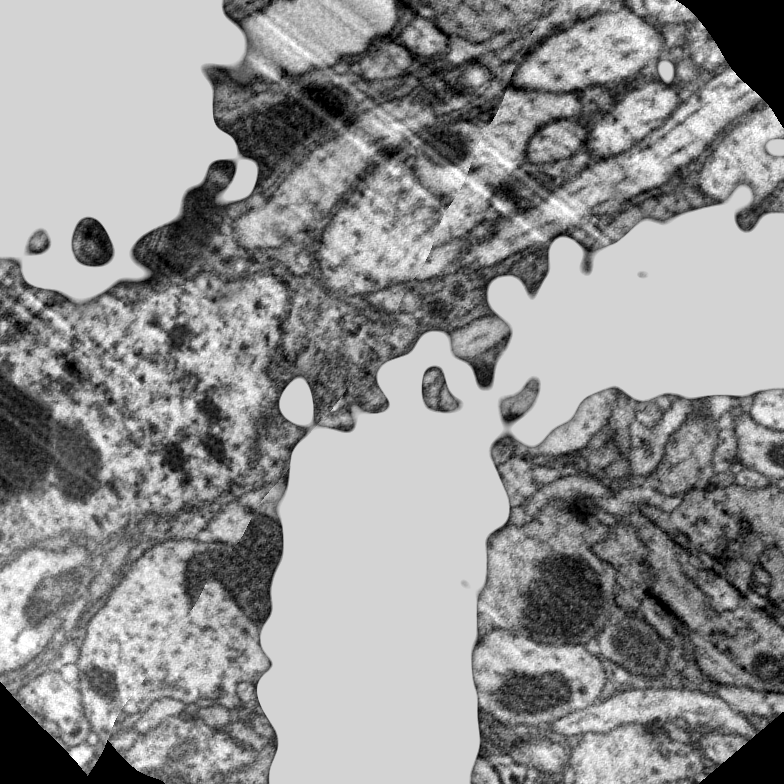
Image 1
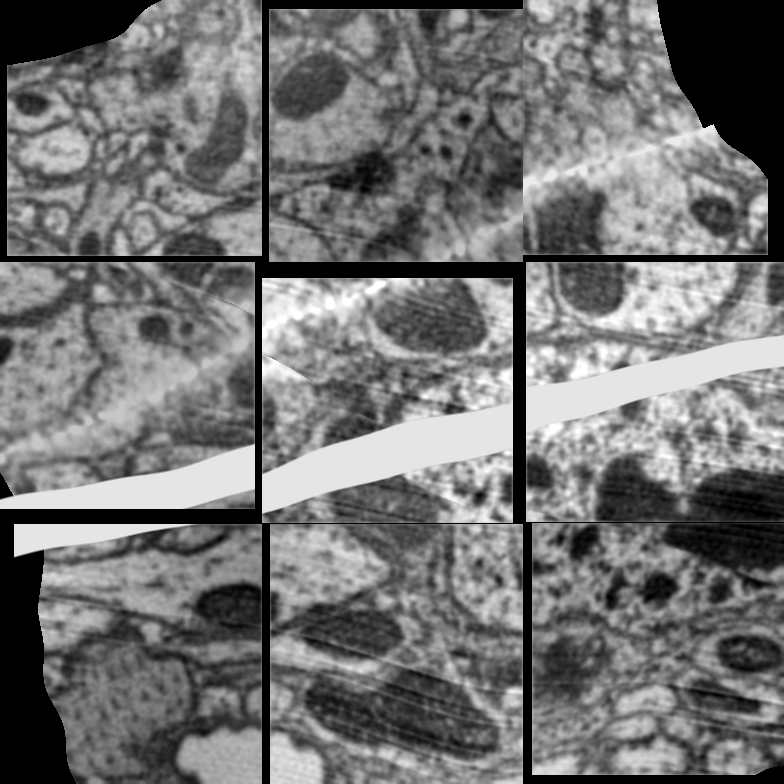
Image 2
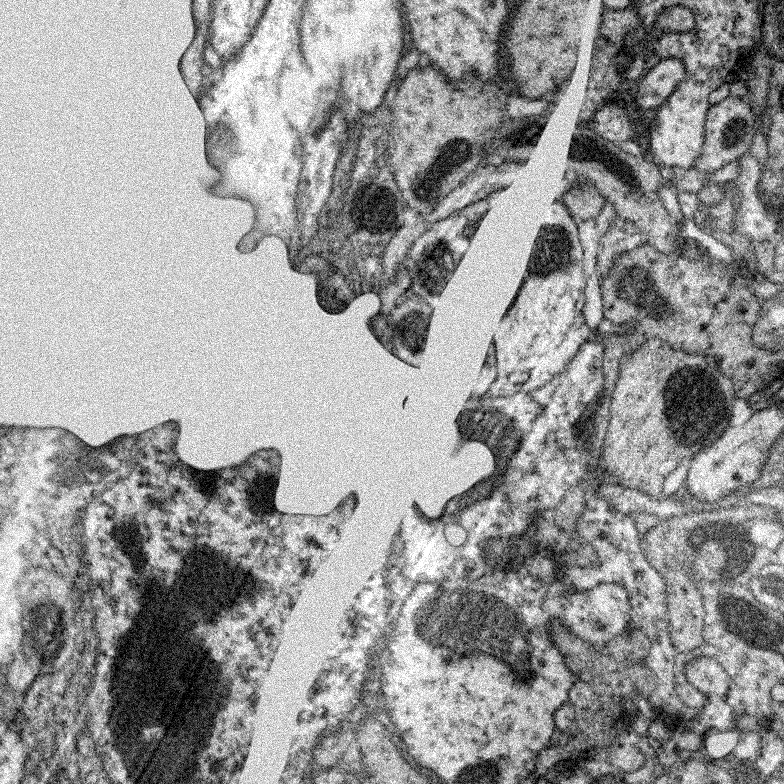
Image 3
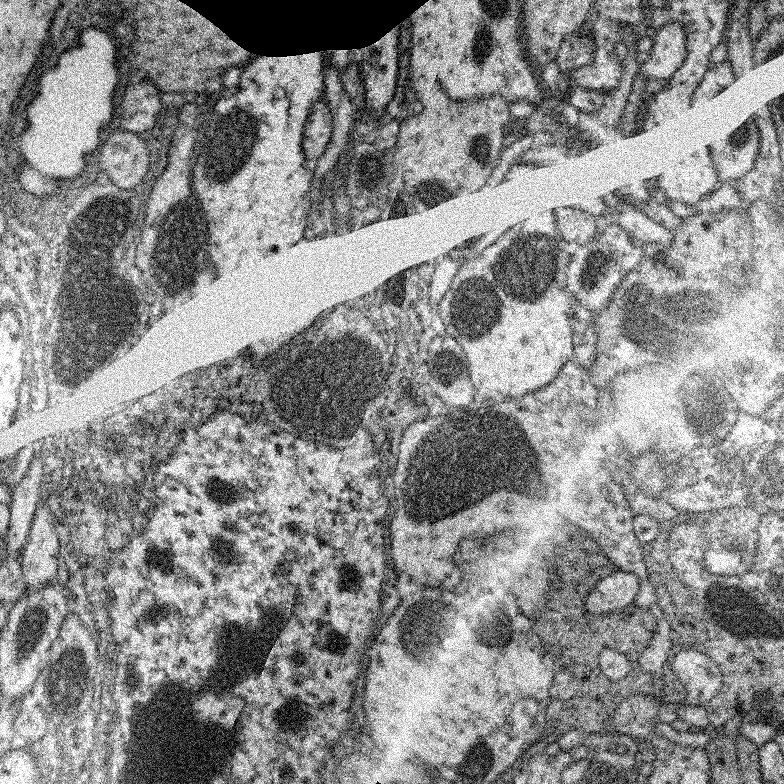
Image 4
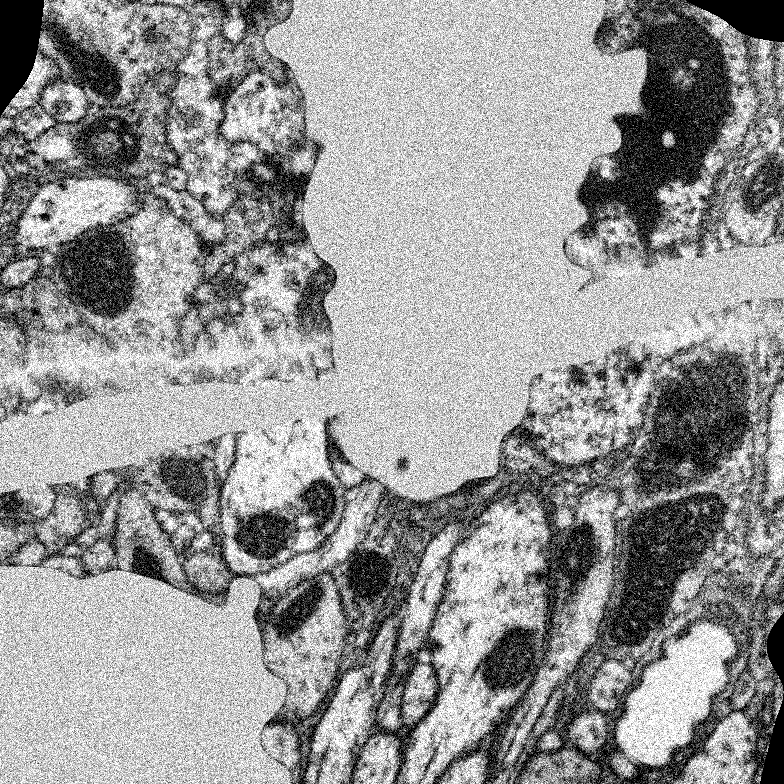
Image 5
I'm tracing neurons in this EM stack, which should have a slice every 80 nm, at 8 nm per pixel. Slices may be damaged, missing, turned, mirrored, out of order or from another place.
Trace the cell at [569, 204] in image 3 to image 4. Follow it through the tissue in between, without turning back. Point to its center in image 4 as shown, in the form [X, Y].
[576, 224]

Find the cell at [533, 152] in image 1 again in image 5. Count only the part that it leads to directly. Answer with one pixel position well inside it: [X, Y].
[419, 694]

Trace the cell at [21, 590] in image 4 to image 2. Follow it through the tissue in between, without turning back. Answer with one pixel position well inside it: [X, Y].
[683, 724]

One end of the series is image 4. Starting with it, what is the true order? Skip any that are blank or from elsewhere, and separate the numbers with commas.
4, 2, 3, 5, 1

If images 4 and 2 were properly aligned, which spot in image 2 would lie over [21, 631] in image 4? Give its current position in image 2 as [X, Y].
[707, 705]

